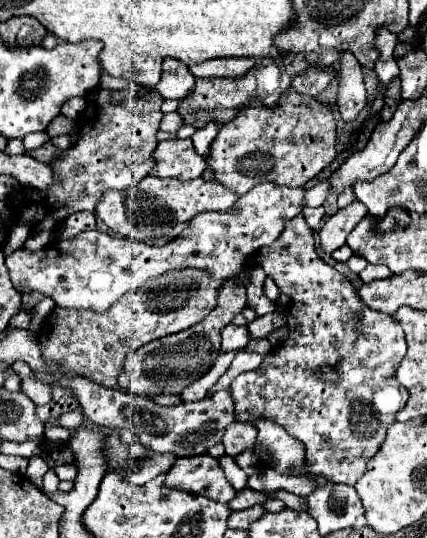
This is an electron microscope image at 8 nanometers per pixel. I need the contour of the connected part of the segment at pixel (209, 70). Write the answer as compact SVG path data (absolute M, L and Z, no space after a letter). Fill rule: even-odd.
M228 57L212 59L200 65L190 65L188 69L194 77L240 77L254 65L256 65L254 57Z

